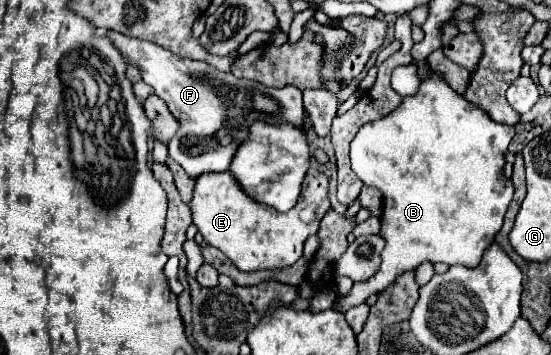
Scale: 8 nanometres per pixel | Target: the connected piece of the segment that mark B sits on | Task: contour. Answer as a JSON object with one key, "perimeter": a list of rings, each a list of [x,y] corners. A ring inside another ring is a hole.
{"perimeter":[[[430,70],[428,78],[422,80],[420,84],[420,90],[418,94],[414,96],[408,96],[402,100],[402,104],[390,112],[384,120],[376,120],[376,122],[370,122],[370,124],[364,124],[356,138],[352,140],[352,146],[350,146],[350,160],[352,160],[352,170],[354,174],[366,184],[366,186],[374,186],[376,190],[380,190],[382,194],[382,200],[384,200],[384,208],[382,208],[382,228],[380,228],[380,236],[386,240],[386,246],[382,250],[382,264],[380,264],[380,270],[376,272],[376,276],[364,284],[356,284],[352,288],[352,292],[348,296],[342,296],[338,298],[338,306],[346,312],[350,306],[356,306],[356,304],[362,304],[370,294],[376,294],[376,292],[382,292],[386,290],[400,274],[404,272],[410,272],[410,270],[416,270],[422,262],[444,262],[444,264],[462,264],[462,266],[476,266],[480,264],[482,260],[482,254],[484,250],[494,242],[494,236],[498,234],[498,230],[502,228],[502,220],[504,220],[504,214],[508,210],[508,204],[512,202],[512,196],[514,196],[514,184],[512,180],[508,180],[504,174],[502,174],[502,168],[504,168],[504,154],[508,152],[508,144],[514,136],[514,126],[506,126],[506,124],[496,124],[494,120],[490,120],[490,116],[472,106],[464,96],[458,96],[444,80],[444,76],[440,76],[438,72]]]}

